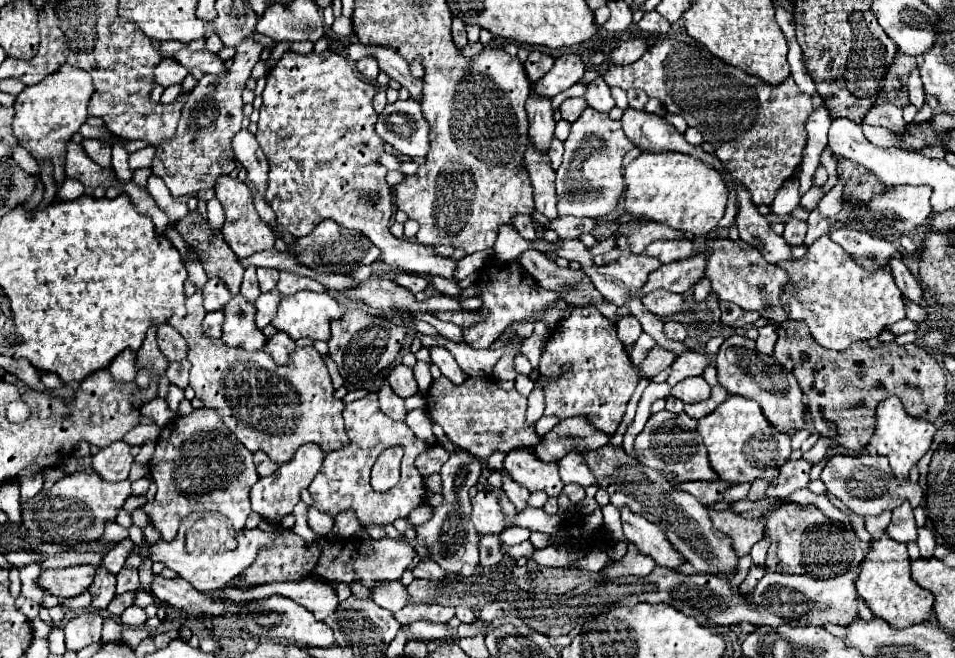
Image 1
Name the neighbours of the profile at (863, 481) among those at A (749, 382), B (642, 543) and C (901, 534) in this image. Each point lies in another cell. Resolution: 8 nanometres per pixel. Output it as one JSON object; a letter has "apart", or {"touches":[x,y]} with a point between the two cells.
{"A":"apart","B":"apart","C":{"touches":[902,502]}}

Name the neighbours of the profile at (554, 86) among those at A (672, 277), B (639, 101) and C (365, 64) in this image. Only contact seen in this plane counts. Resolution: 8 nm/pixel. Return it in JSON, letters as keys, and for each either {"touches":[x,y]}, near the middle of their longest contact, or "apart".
{"A":"apart","B":"apart","C":"apart"}

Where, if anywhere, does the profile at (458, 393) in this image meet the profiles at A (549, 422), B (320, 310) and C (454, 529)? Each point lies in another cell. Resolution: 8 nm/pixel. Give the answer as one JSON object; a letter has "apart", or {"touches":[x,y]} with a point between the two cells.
{"A":{"touches":[536,431]},"B":"apart","C":{"touches":[470,452]}}

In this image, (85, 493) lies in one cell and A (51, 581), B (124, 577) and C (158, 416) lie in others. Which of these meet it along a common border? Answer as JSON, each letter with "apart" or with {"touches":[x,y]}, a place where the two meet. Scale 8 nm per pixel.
{"A":"apart","B":"apart","C":"apart"}

